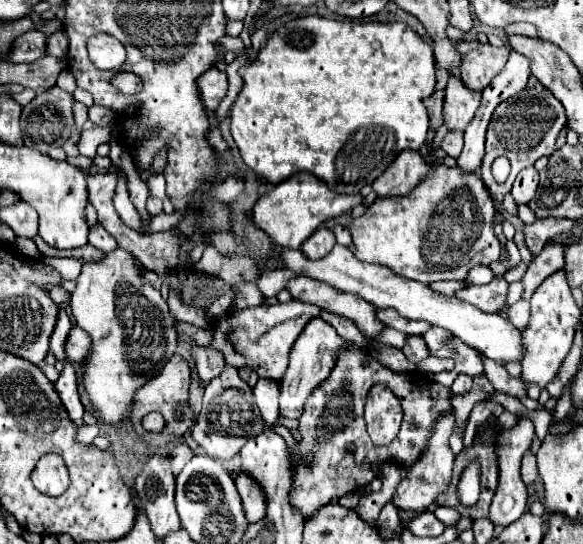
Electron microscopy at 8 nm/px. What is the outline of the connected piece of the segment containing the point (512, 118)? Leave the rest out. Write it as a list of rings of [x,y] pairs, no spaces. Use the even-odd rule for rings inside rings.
[[[529,77],[529,83],[525,85],[525,89],[521,89],[517,95],[503,101],[495,109],[489,129],[487,129],[485,157],[483,157],[483,165],[481,165],[481,179],[485,181],[485,185],[491,191],[495,201],[499,201],[499,203],[503,201],[505,193],[511,191],[513,179],[517,177],[517,173],[521,169],[533,167],[533,163],[539,157],[553,155],[555,139],[565,125],[567,125],[567,117],[563,113],[563,105],[559,103],[559,99],[555,99],[555,95],[545,85],[535,81],[535,77]],[[501,155],[505,155],[511,161],[511,177],[503,185],[499,185],[491,175],[491,163]]]

